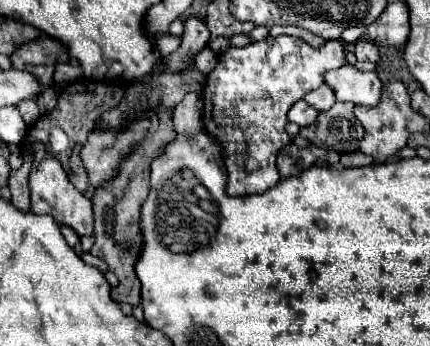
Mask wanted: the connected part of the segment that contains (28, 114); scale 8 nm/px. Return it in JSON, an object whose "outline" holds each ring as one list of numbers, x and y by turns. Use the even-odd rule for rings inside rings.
{"outline":[[21,100,21,102,17,104,17,110,21,112,23,120,25,120,29,126,31,126,31,124,35,124,35,122,39,120,39,116,41,116,39,106,37,106,37,102,35,102,35,100]]}

